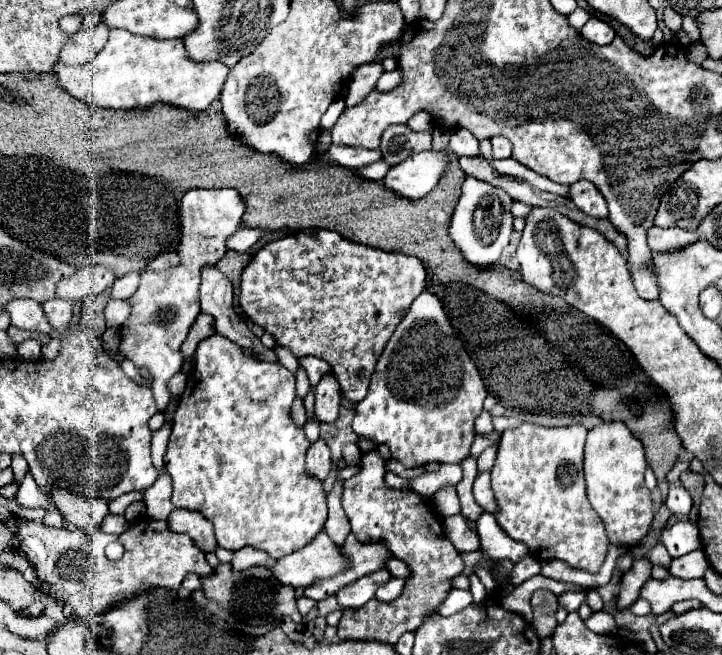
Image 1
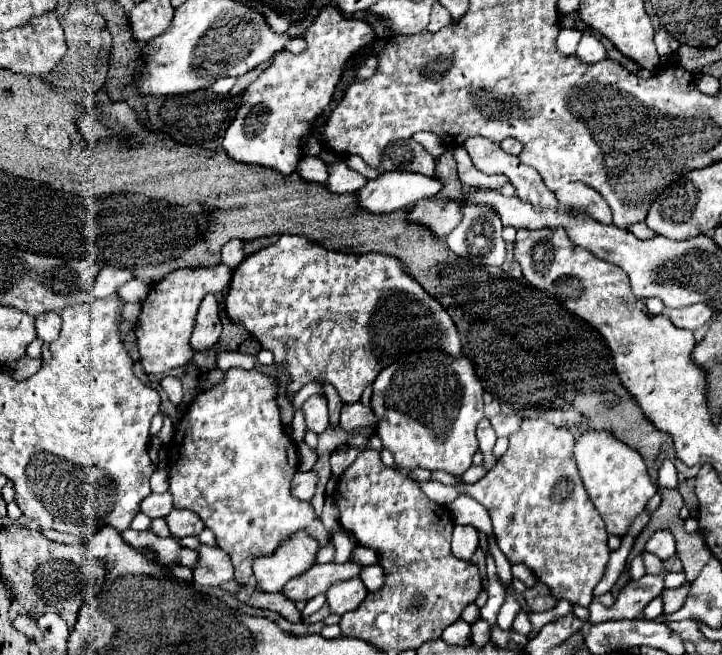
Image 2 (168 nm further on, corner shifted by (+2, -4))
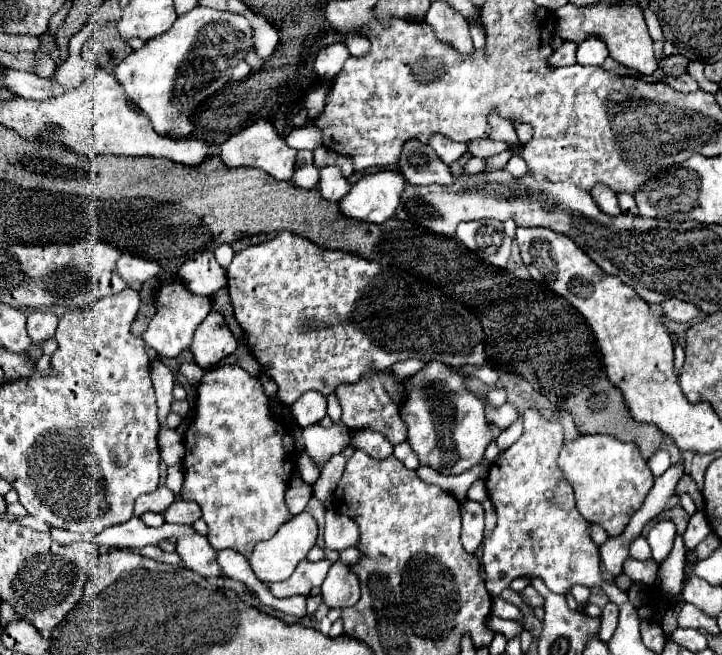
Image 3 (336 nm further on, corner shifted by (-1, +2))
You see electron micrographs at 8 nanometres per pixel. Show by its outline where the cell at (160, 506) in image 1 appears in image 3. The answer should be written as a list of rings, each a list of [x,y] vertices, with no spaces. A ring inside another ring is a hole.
[[[159,486],[155,492],[143,494],[135,502],[135,516],[141,516],[145,512],[157,512],[163,514],[171,504],[175,502],[175,494],[167,486]]]

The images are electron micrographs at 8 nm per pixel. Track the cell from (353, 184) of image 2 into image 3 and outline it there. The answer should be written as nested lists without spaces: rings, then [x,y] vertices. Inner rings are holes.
[[[327,166],[321,170],[317,188],[325,200],[341,200],[351,190],[351,184],[343,178],[337,166]]]

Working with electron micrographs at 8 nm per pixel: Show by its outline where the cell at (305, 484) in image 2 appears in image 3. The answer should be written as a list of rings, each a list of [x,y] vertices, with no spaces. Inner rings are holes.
[[[293,476],[289,482],[289,488],[285,492],[285,504],[289,506],[289,514],[297,516],[305,510],[307,502],[311,498],[311,486],[305,486],[301,476]]]

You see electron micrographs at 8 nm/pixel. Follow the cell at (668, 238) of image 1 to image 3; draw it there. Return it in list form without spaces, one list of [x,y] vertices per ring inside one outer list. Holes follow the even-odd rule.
[[[621,192],[621,194],[617,194],[617,196],[619,196],[619,206],[621,206],[621,210],[623,210],[625,214],[637,214],[637,206],[635,206],[631,194]]]

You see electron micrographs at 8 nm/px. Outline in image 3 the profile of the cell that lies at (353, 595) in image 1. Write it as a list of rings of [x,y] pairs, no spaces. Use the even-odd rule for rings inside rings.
[[[341,560],[335,562],[321,586],[321,596],[329,608],[355,606],[359,600],[357,576]]]

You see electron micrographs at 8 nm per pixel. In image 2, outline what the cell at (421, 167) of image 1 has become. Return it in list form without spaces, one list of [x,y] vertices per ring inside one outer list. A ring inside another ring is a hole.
[[[382,172],[358,192],[362,208],[374,214],[390,214],[440,192],[440,182],[418,172]]]

